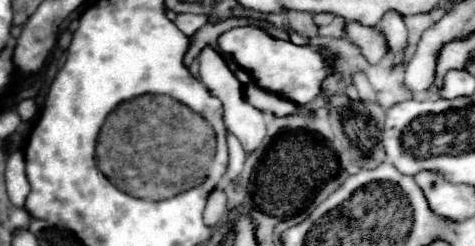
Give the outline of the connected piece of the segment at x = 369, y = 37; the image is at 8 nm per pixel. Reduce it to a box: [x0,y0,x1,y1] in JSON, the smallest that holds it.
[345,21,389,63]

